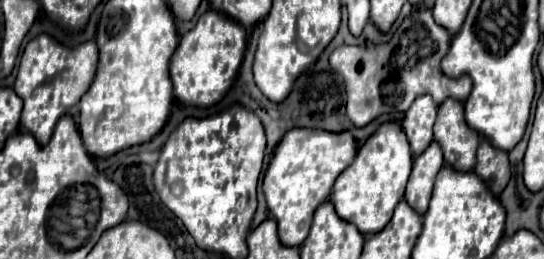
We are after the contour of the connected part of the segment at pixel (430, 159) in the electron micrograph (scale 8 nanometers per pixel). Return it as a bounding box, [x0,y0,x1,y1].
[404,140,444,214]

